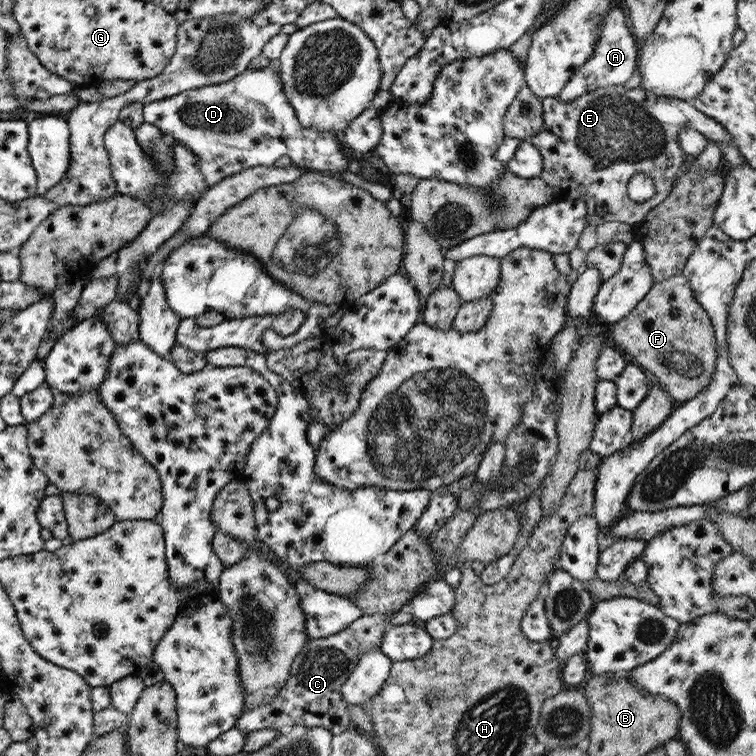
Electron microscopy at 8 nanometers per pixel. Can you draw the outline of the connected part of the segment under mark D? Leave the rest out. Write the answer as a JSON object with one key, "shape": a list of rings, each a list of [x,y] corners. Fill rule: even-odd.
{"shape":[[[269,67],[246,69],[228,82],[185,90],[170,98],[149,102],[143,108],[143,121],[157,126],[166,137],[180,141],[192,154],[196,154],[199,161],[197,167],[210,186],[247,168],[272,166],[282,156],[290,158],[292,164],[303,171],[340,173],[349,170],[343,136],[300,125],[295,110],[284,94],[281,76]]]}

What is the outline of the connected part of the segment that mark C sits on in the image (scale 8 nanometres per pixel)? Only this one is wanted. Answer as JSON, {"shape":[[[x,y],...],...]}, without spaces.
{"shape":[[[395,610],[371,615],[363,614],[358,620],[349,624],[346,629],[337,634],[308,641],[292,663],[290,676],[286,684],[278,691],[278,694],[271,701],[242,712],[241,717],[236,721],[235,727],[249,733],[262,729],[282,731],[284,728],[289,729],[294,725],[321,726],[327,728],[333,735],[354,727],[350,720],[350,713],[348,713],[349,705],[344,703],[341,695],[341,685],[348,678],[350,671],[356,666],[363,654],[366,654],[369,650],[381,648],[382,634],[390,626],[388,618],[394,613]]]}

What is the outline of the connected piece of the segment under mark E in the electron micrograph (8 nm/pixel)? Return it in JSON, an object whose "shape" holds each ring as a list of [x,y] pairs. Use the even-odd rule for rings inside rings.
{"shape":[[[624,85],[605,86],[584,93],[572,102],[563,103],[556,97],[550,97],[542,99],[541,103],[544,126],[538,134],[528,138],[541,152],[543,158],[544,167],[539,177],[554,189],[554,201],[569,201],[577,198],[585,201],[588,206],[588,227],[616,221],[634,226],[648,214],[649,210],[652,210],[652,207],[670,194],[676,177],[689,158],[677,141],[682,127],[699,130],[708,139],[733,144],[730,133],[717,120],[700,112],[692,102],[661,97],[642,87],[626,89]],[[638,173],[644,173],[655,184],[655,194],[646,204],[633,201],[627,193],[630,177]]]}

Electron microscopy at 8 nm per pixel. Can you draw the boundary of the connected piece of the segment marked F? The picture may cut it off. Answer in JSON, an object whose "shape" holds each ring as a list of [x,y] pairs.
{"shape":[[[682,273],[654,283],[634,310],[614,323],[612,336],[623,354],[630,355],[633,364],[664,386],[677,404],[694,399],[712,381],[719,349],[715,330]]]}

